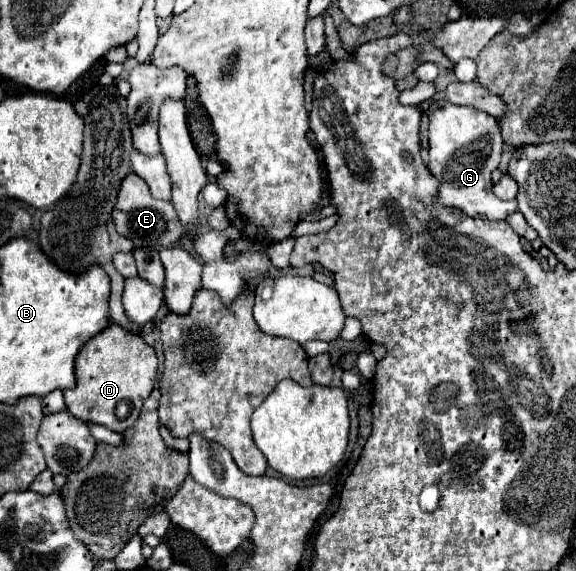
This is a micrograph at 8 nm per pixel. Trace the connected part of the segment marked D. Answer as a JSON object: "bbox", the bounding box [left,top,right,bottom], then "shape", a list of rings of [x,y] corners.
{"bbox":[62,325,158,433],"shape":[[[110,325],[80,349],[76,357],[76,387],[62,391],[66,407],[82,421],[92,421],[122,433],[132,427],[144,399],[154,389],[158,373],[156,365],[156,351],[138,333]]]}

